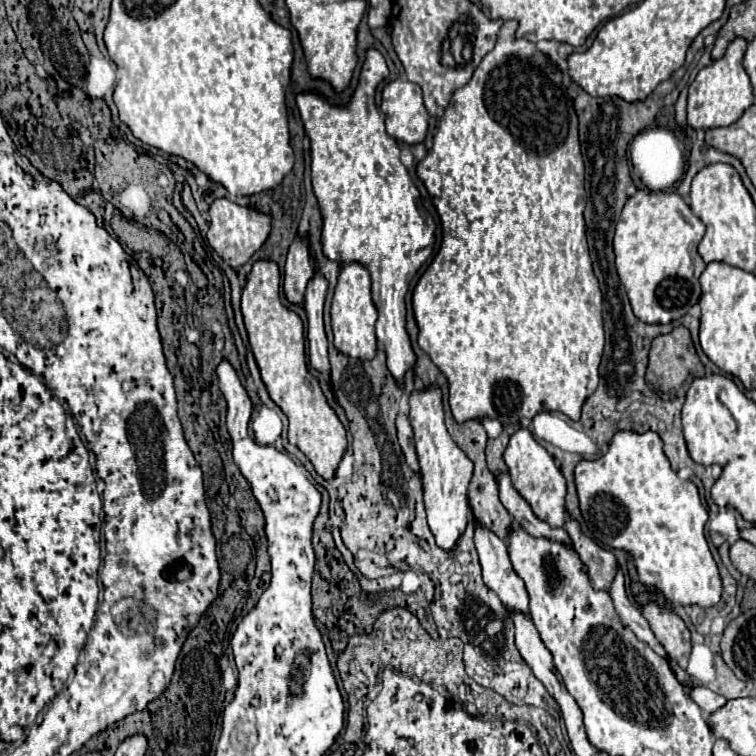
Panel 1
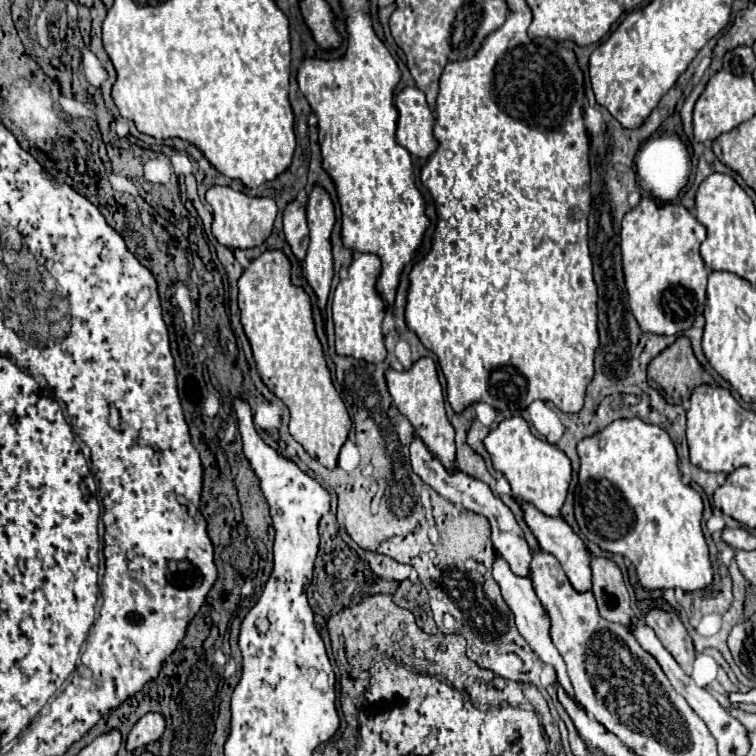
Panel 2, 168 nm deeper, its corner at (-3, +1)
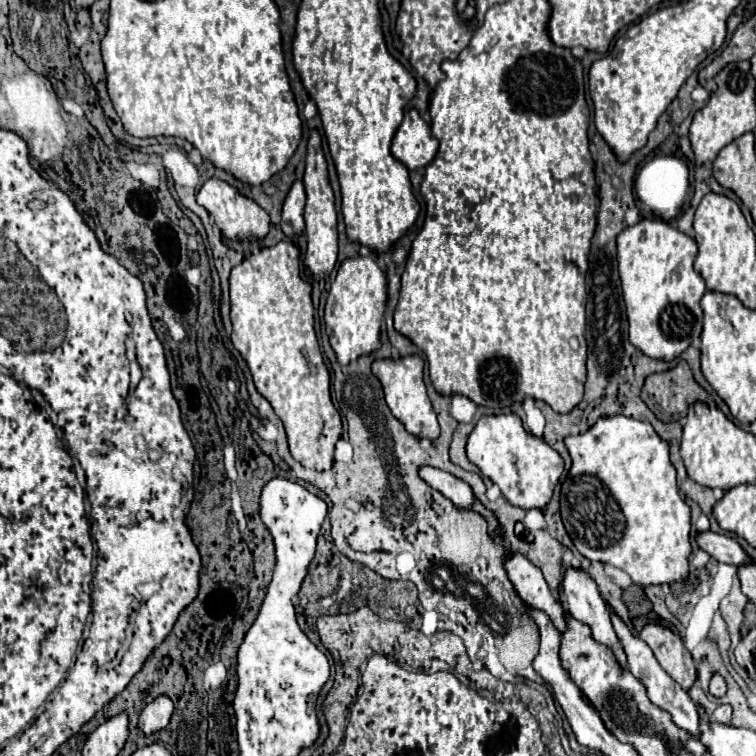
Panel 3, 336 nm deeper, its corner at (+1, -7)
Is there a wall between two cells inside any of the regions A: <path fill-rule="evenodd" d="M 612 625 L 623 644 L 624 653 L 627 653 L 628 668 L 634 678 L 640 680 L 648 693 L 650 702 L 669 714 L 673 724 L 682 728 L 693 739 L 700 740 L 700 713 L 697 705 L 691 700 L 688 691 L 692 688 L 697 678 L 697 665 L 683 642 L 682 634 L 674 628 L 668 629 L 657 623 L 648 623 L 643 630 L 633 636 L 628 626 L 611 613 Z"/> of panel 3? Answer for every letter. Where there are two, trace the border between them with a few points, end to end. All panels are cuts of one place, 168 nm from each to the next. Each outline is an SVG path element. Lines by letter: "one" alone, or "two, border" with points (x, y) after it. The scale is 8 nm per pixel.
A: two, border (636, 635), (650, 648), (659, 665), (687, 691)

